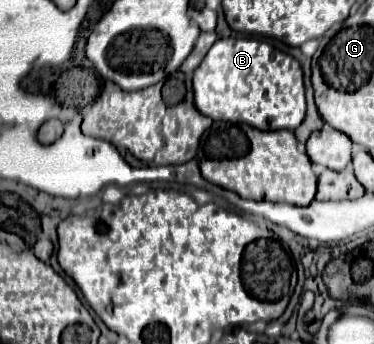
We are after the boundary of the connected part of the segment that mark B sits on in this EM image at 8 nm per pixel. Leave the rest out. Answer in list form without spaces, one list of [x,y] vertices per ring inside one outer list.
[[[217,39],[193,73],[195,107],[215,121],[243,121],[255,129],[297,129],[305,119],[303,71],[291,55],[255,39]]]

